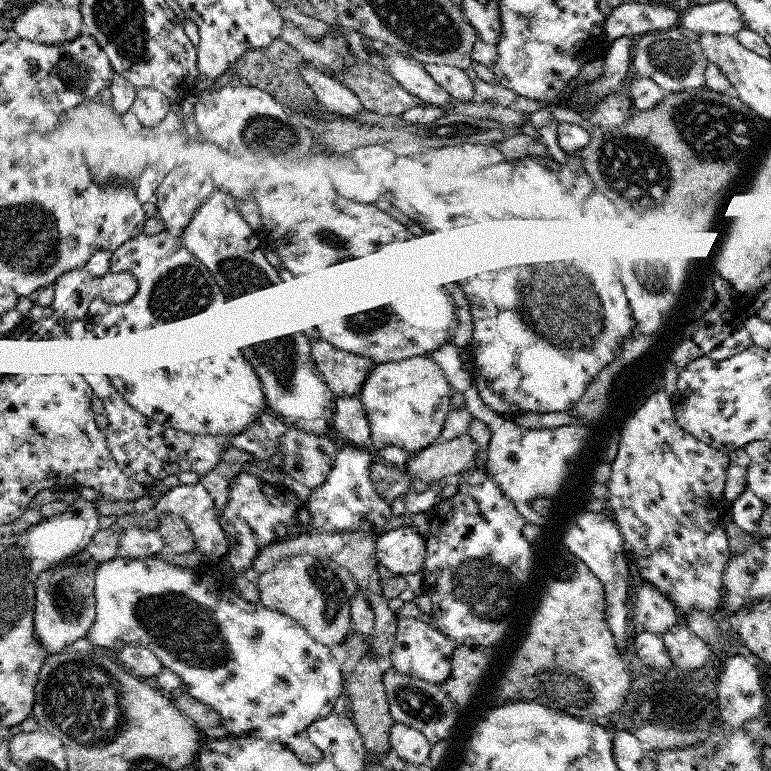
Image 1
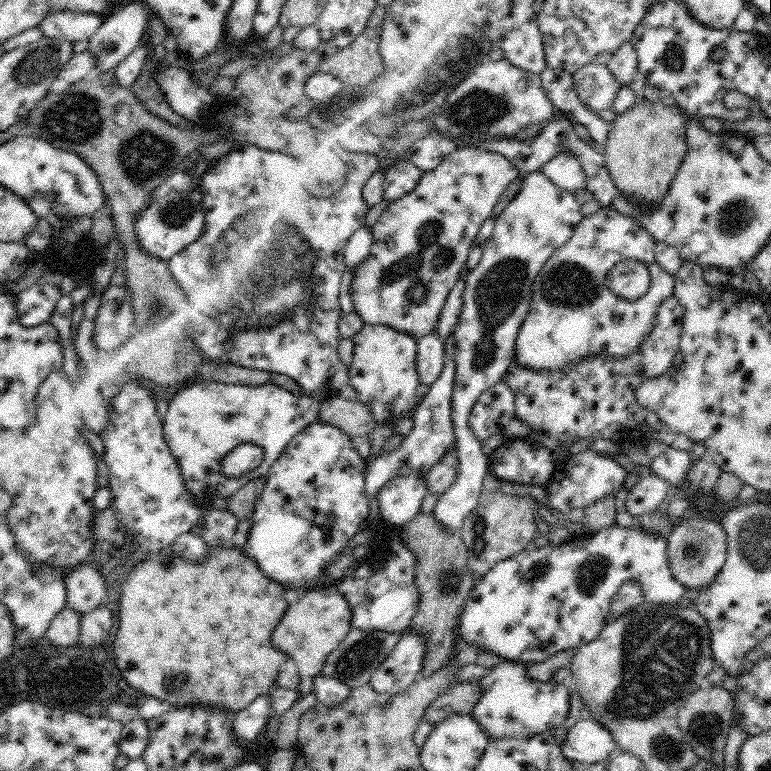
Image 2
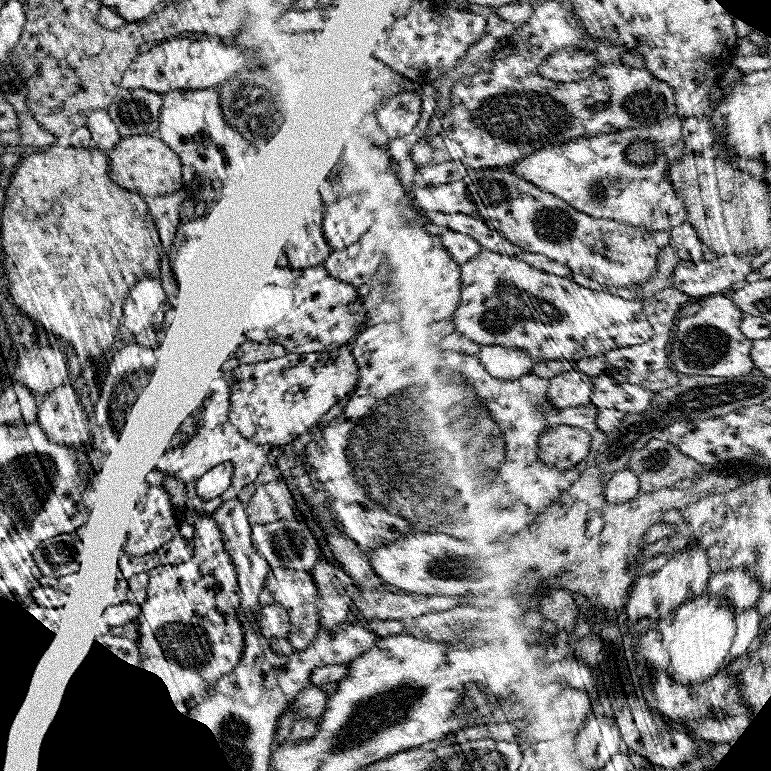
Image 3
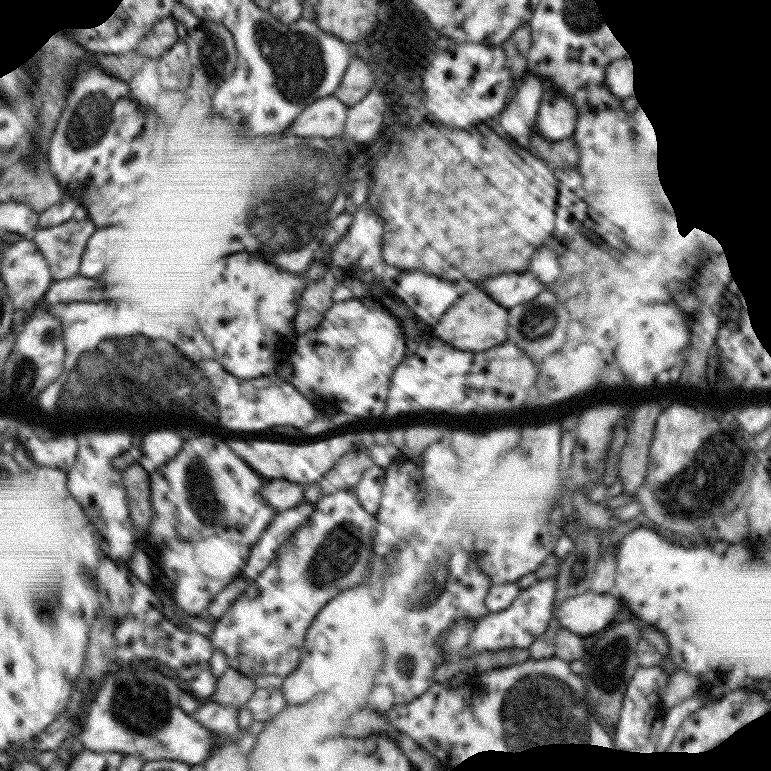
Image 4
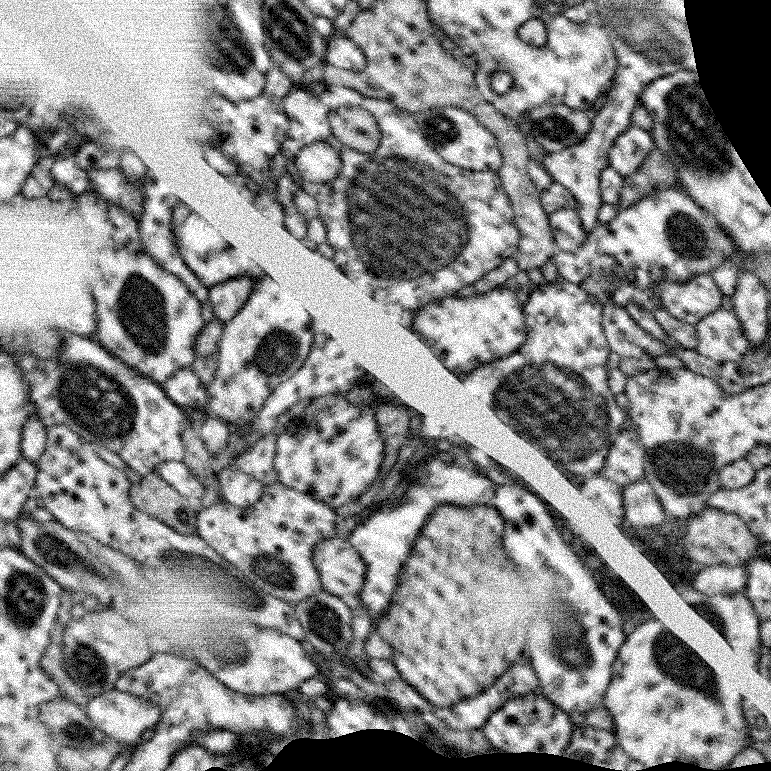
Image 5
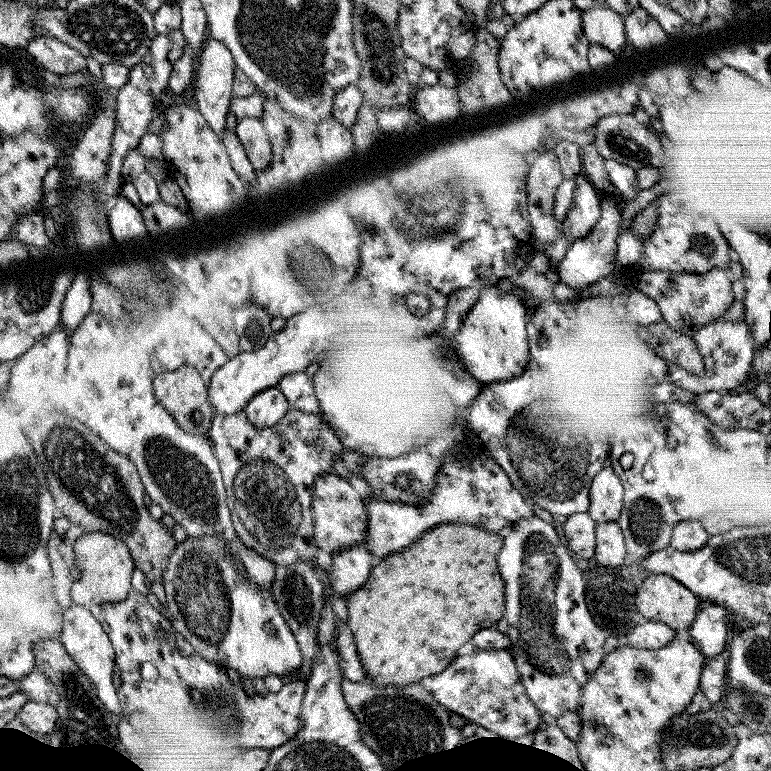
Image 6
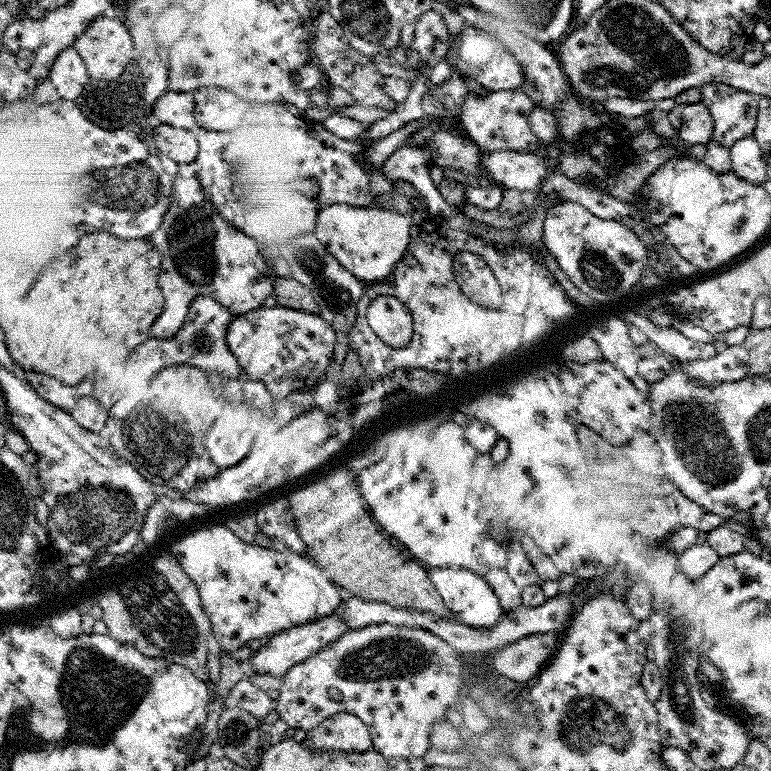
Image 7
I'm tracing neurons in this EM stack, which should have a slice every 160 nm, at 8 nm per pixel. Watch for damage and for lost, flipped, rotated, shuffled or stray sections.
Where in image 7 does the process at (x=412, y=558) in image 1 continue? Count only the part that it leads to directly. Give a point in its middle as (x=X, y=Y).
(x=228, y=439)

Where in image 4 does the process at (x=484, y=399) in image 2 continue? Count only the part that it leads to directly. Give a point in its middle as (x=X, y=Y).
(x=368, y=489)

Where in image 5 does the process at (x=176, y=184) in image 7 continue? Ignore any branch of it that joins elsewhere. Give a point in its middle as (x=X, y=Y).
(x=450, y=478)

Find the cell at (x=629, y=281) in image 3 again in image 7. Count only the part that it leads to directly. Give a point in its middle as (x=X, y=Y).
(x=419, y=490)

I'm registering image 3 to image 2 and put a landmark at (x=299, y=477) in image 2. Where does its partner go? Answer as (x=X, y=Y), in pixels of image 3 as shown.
(x=296, y=330)

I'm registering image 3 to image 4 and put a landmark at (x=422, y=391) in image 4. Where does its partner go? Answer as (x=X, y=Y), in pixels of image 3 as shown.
(x=300, y=244)

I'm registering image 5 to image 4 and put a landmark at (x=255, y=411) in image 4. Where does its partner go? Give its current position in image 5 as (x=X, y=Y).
(x=324, y=346)

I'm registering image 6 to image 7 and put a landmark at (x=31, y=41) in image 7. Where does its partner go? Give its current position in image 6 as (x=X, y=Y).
(x=672, y=682)

